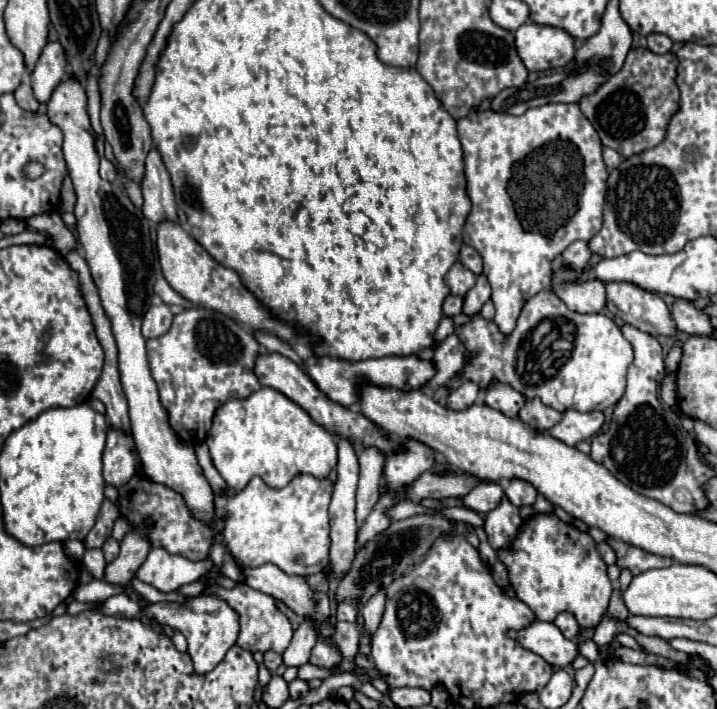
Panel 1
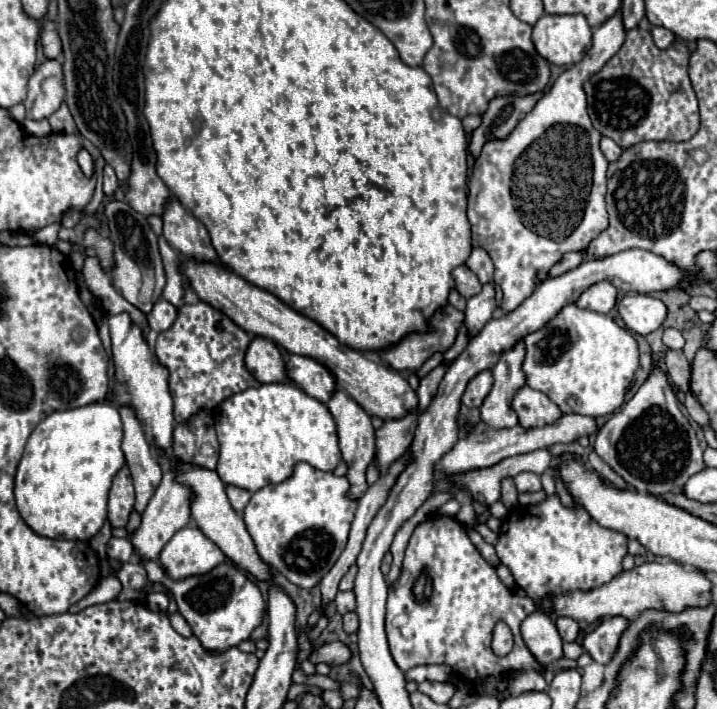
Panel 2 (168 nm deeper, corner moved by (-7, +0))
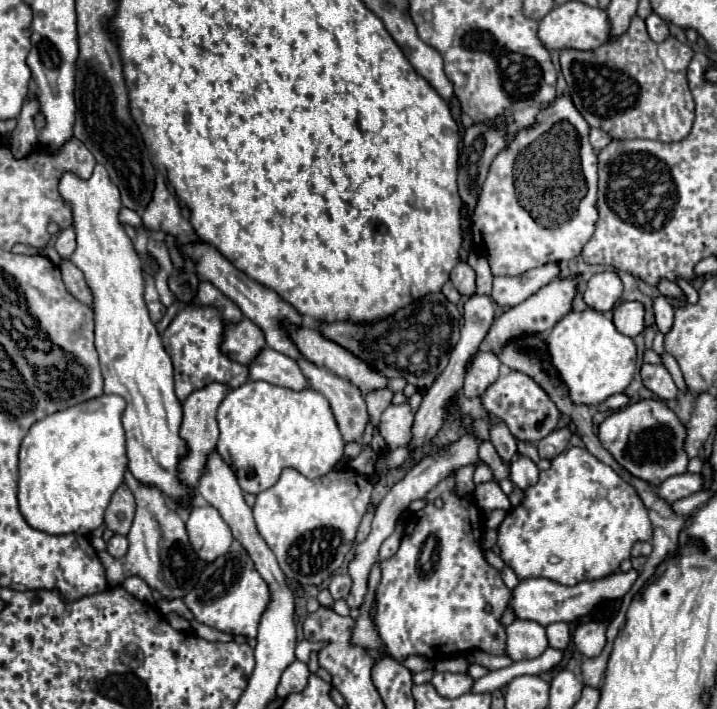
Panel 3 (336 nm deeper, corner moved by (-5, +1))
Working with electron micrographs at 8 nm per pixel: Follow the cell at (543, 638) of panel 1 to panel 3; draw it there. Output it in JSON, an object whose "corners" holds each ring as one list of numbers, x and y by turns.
{"corners":[[515,618,515,622,505,628,505,632,507,632,507,640,505,640,507,656,513,662,537,658,549,646,545,628,531,620]]}

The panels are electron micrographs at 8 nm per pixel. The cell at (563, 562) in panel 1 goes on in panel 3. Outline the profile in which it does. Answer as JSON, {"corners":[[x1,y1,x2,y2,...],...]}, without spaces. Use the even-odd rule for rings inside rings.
{"corners":[[567,448,557,458,551,460,551,468,539,474,539,482,529,486,525,492,525,500,513,508,499,526,497,546,501,548,503,562,517,572,519,580,525,578,547,578,559,584,577,584,581,580,597,580,619,570,619,564,631,556,631,548,637,540,647,542,653,536,653,524,649,520,649,512,631,484,627,484,613,468,597,460,585,448],[563,536,565,542,575,544,571,552,571,560,561,560,559,564,551,564,549,556,553,554,551,542,559,542]]}

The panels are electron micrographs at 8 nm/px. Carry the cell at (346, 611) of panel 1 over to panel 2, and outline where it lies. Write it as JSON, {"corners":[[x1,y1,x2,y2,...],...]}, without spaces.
{"corners":[[339,591,337,597,335,597,335,607,337,607,337,611,341,615,345,615,347,611,355,611,355,595,353,595,353,591,349,591,349,593]]}

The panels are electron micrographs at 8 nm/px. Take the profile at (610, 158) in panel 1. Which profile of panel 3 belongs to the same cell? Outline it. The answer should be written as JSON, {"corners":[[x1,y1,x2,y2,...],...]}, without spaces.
{"corners":[[591,128,591,132,589,132,589,142,591,142,591,146,599,152,601,148,605,148,609,142,611,142,611,138,603,132,603,130,597,130,597,128]]}

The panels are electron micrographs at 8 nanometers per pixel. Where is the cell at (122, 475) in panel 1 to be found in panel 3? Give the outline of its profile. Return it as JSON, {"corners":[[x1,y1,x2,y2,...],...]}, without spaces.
{"corners":[[123,484,117,488,117,492,113,494,105,510,105,524,115,534,127,536,133,516,135,516,135,498,133,498,133,492]]}

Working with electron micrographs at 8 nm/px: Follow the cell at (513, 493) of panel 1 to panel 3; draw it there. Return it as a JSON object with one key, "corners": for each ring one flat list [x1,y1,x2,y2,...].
{"corners":[[519,456,517,460,511,462,511,476,509,478,513,480,515,486,525,490,525,488,529,488,529,486,533,486,537,482,539,468,537,468,537,464,531,458]]}

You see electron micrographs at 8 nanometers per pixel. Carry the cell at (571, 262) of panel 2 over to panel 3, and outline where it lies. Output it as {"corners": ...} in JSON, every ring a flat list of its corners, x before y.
{"corners":[[545,264,539,268,533,268,521,276,497,276,493,280,493,294,491,298,499,306,517,306,525,302,529,296,533,296,539,288,549,284,553,278,557,278,559,266,557,264]]}

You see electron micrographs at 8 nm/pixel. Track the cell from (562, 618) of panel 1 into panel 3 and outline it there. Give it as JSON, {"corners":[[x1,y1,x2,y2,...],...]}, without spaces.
{"corners":[[555,622,549,624,547,628,547,638,549,638,549,646,557,648,557,650,565,650,569,640,571,640,571,632,569,632,569,624,565,622]]}

